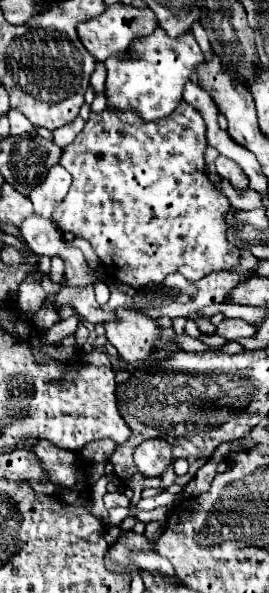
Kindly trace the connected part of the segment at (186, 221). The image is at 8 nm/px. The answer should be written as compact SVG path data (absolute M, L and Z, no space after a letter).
M182 102L178 106L178 112L174 112L174 116L166 116L166 120L156 120L154 124L138 124L138 120L134 120L134 112L106 112L106 110L102 110L100 114L92 112L84 130L74 138L72 144L68 144L62 150L60 164L72 174L74 182L72 182L66 198L62 200L62 204L54 210L52 218L60 224L60 228L64 232L72 232L76 238L84 238L92 244L94 252L102 260L104 272L110 278L114 278L122 284L134 286L134 288L146 286L150 282L160 284L172 272L180 272L186 280L200 280L202 276L206 276L210 272L222 272L222 270L230 272L240 264L240 250L226 240L228 226L224 222L224 214L230 210L230 202L226 196L222 196L220 192L214 190L214 186L206 174L204 146L206 146L206 138L204 138L204 128L202 128L202 116L198 116L198 112L194 112L194 108L190 108L190 104L186 104L186 102Z

